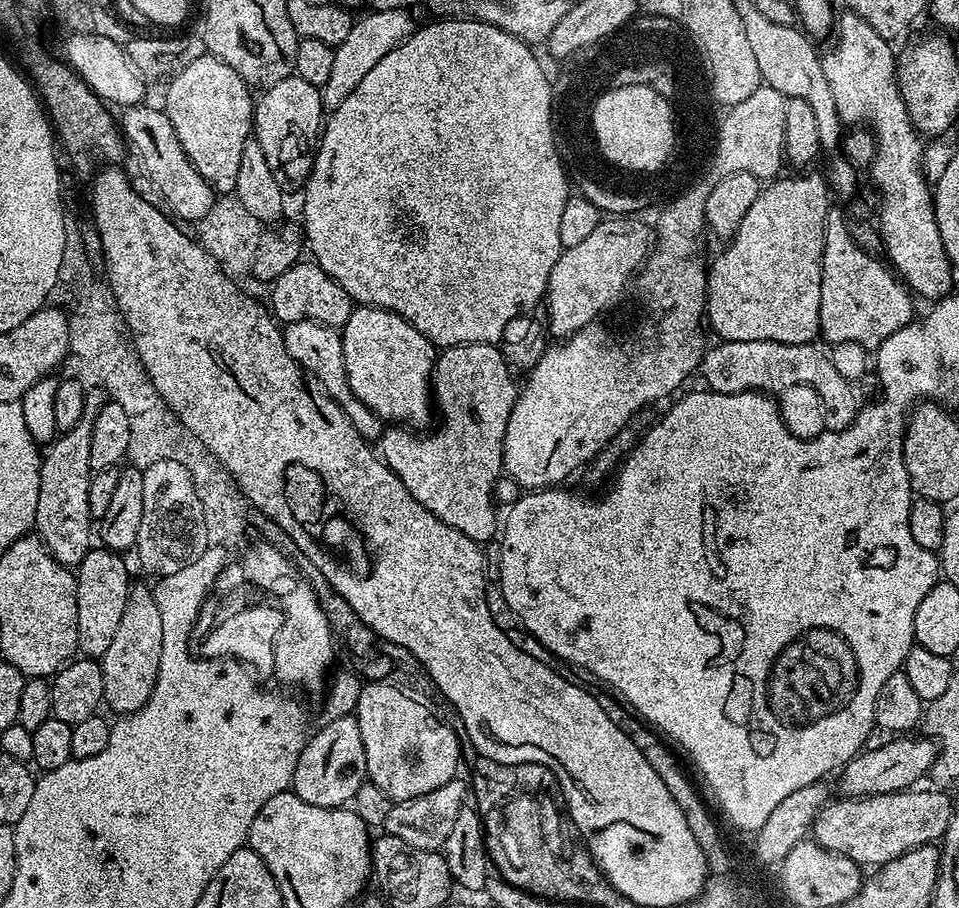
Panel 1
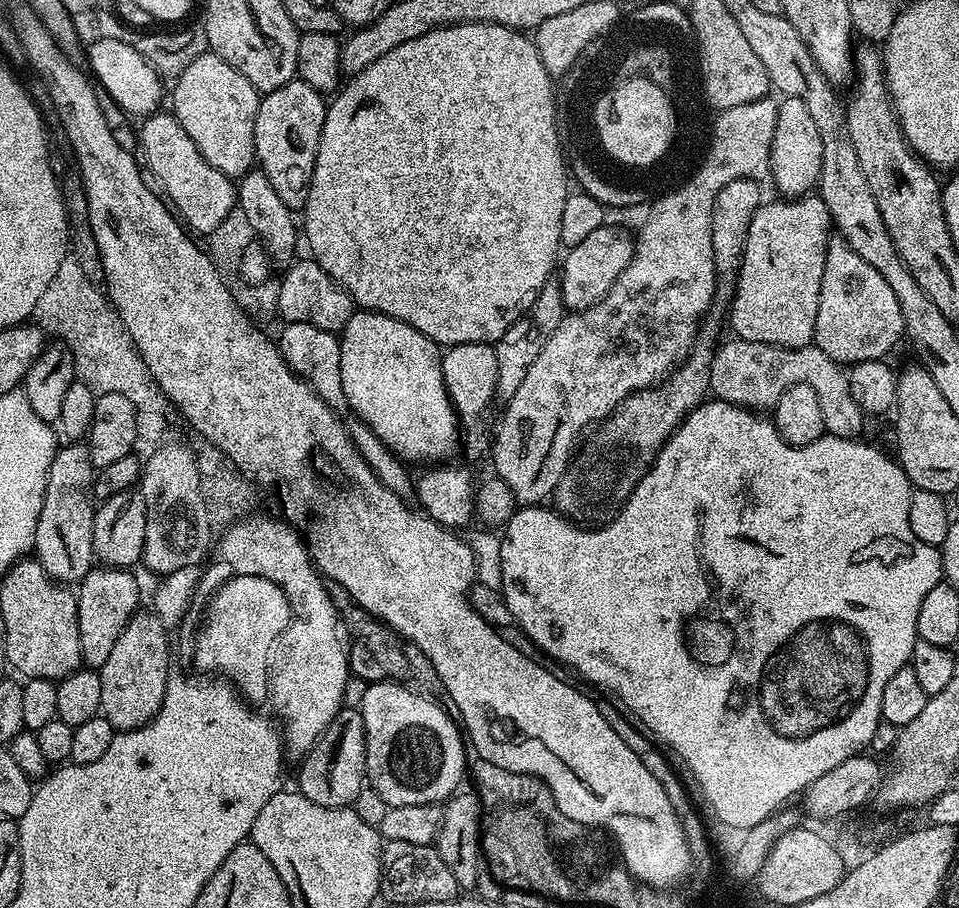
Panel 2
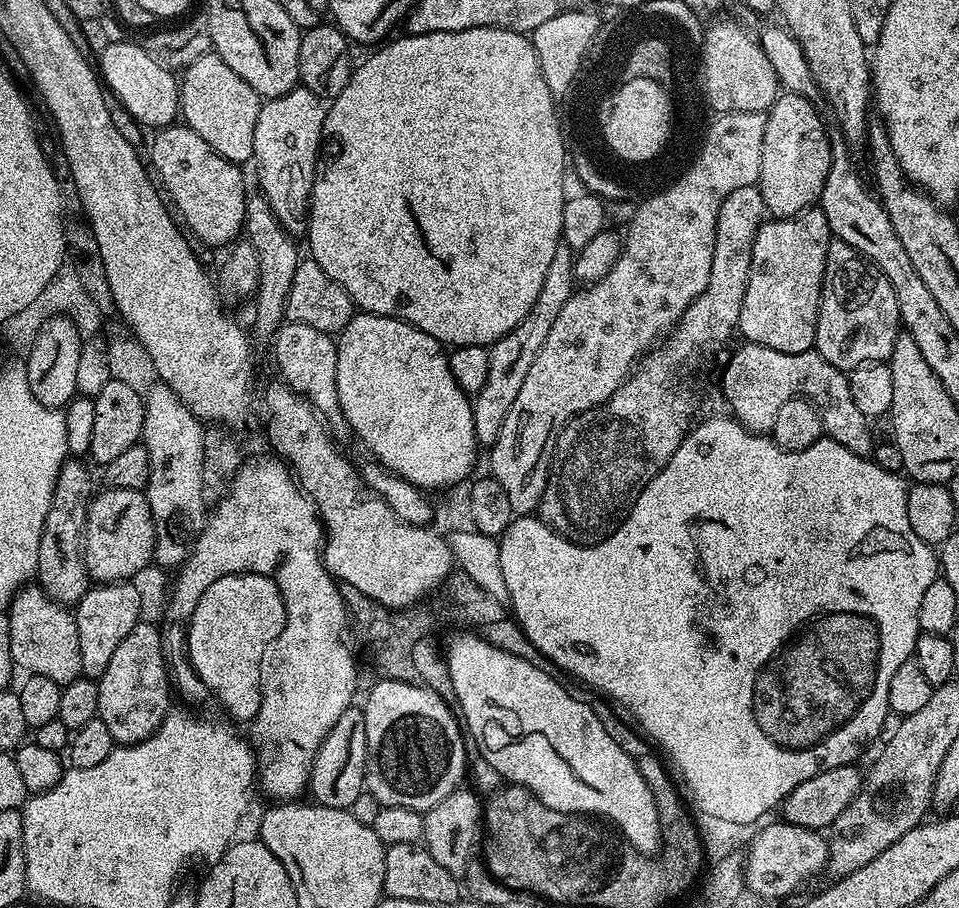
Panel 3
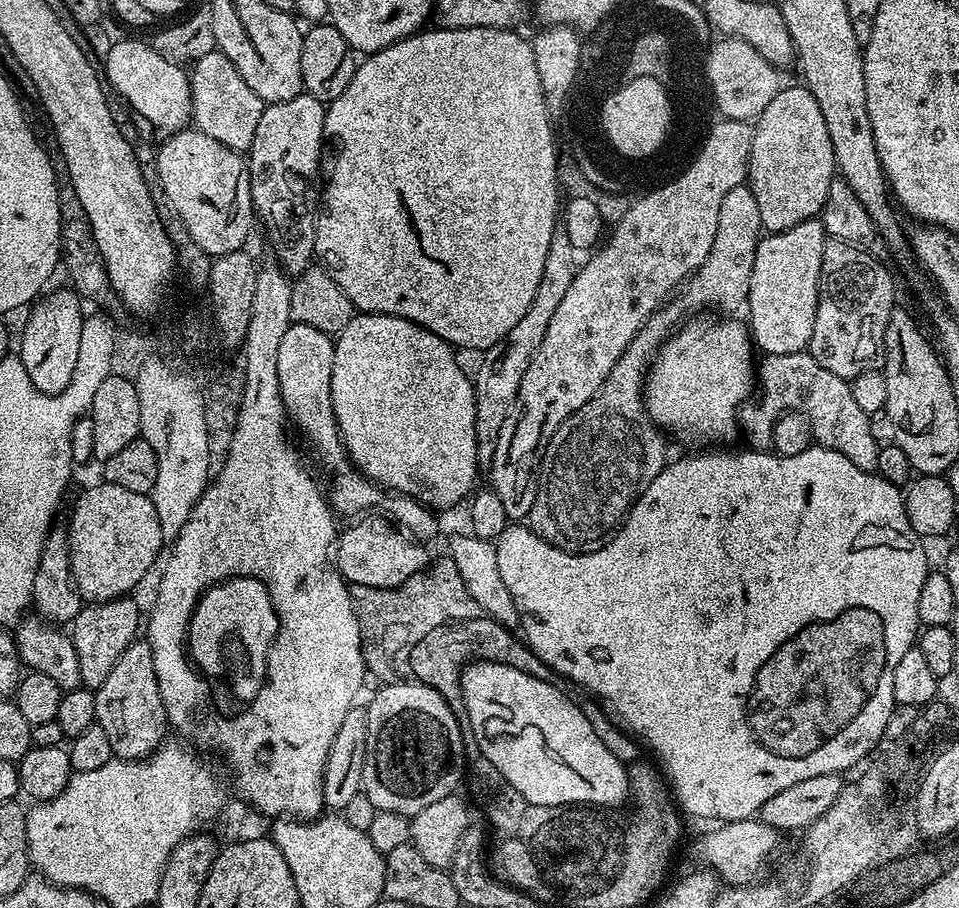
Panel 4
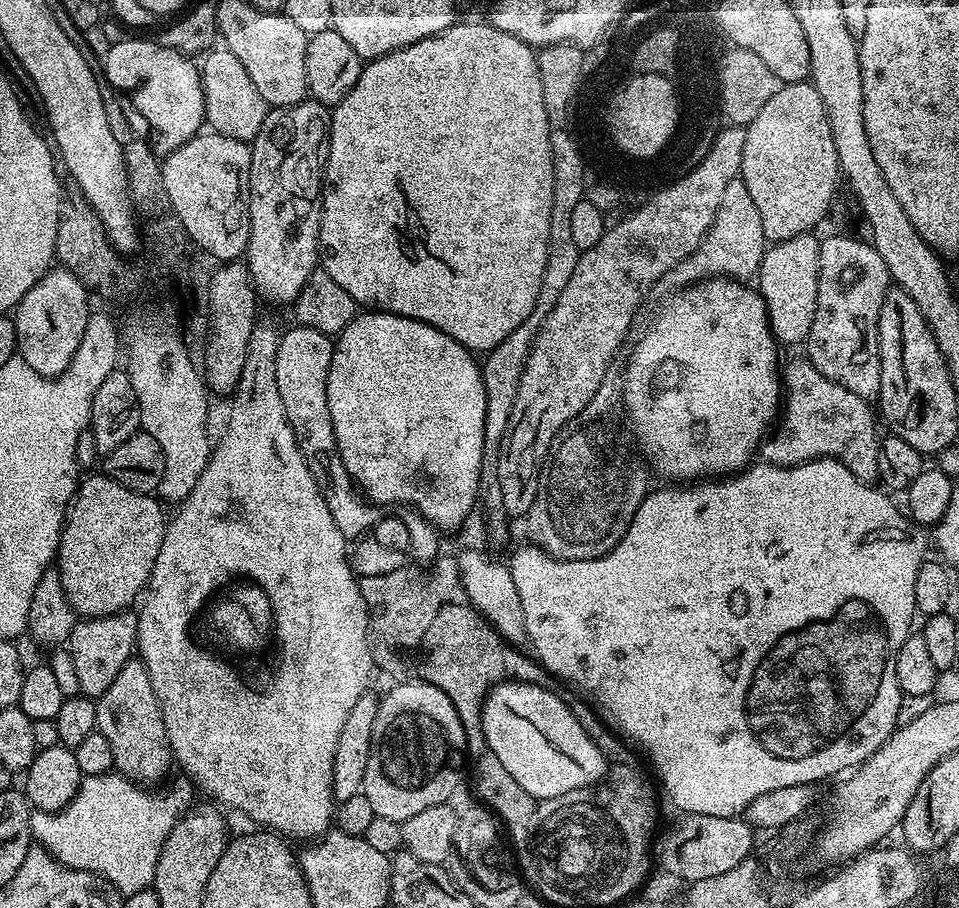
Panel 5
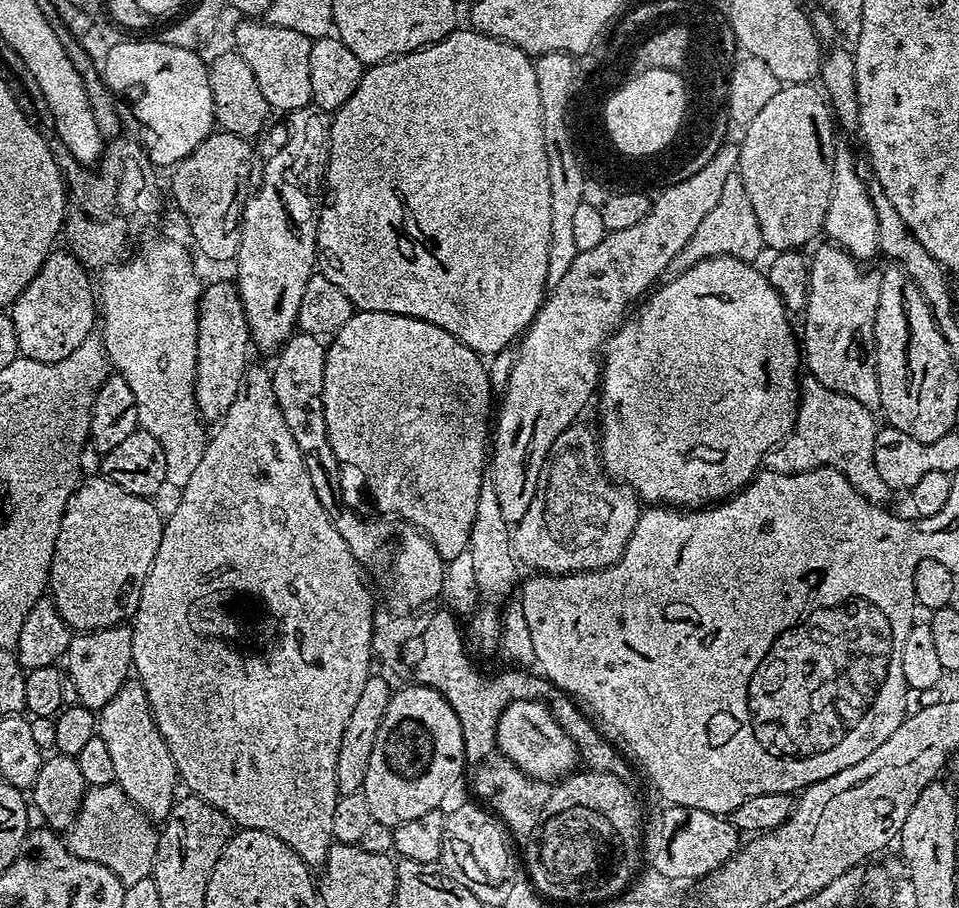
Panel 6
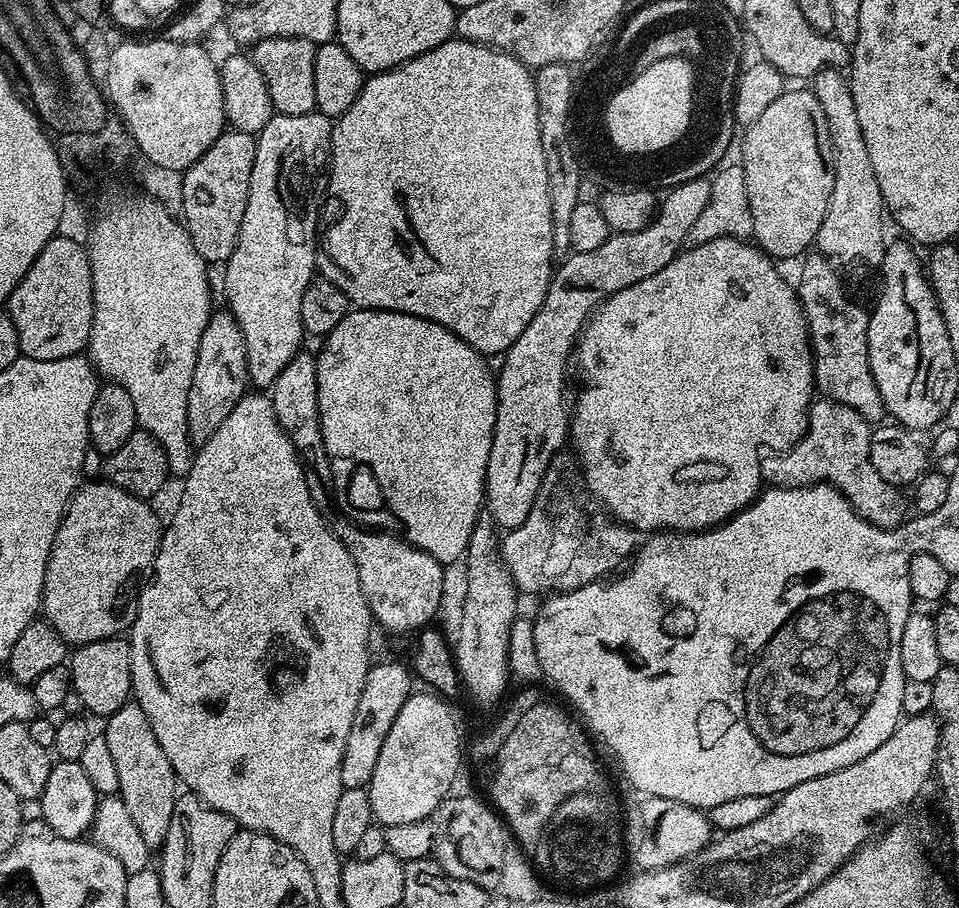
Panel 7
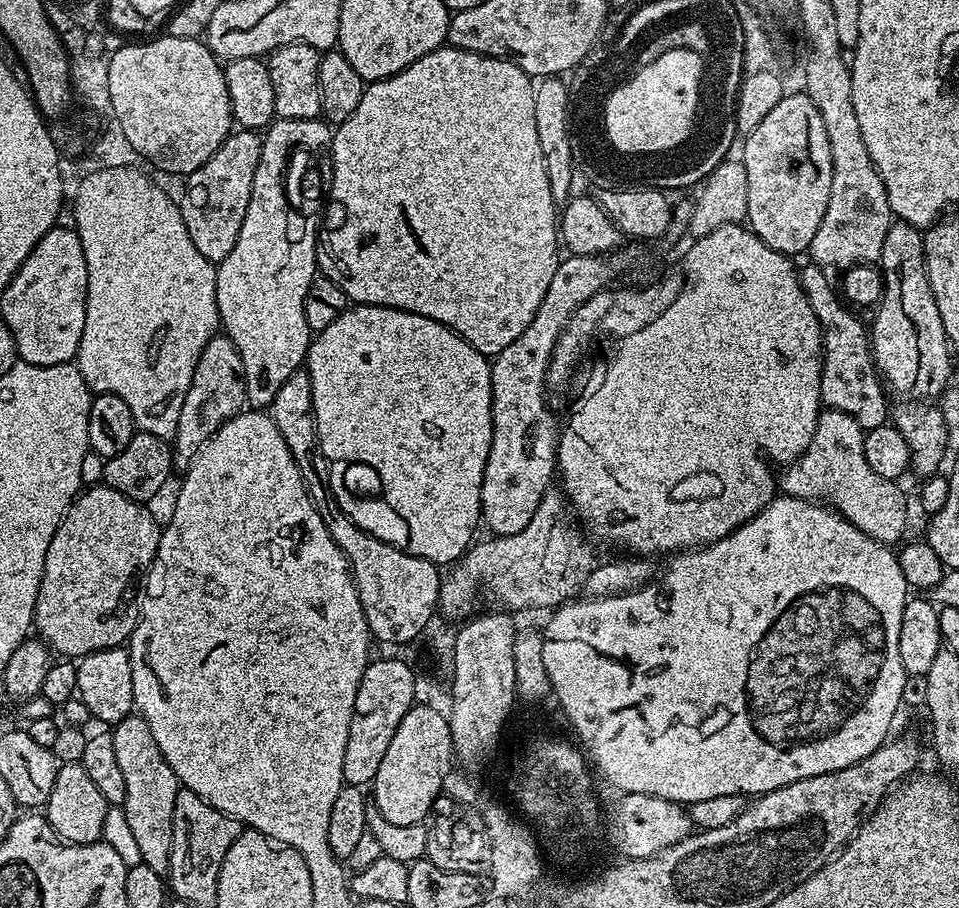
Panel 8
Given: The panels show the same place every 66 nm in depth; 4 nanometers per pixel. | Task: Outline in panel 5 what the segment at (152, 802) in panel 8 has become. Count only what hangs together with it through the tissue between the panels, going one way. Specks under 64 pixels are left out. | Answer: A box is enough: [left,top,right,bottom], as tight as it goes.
[96,658,173,782]

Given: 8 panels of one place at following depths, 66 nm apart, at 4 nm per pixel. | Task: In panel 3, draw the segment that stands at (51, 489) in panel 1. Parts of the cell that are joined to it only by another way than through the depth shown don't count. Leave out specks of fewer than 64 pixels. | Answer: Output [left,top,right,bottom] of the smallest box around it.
[35,458,93,606]

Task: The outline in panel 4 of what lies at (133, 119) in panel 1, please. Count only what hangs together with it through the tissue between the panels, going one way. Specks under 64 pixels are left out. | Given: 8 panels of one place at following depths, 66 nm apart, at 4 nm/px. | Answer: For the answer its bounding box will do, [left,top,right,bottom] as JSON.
[154,126,254,258]

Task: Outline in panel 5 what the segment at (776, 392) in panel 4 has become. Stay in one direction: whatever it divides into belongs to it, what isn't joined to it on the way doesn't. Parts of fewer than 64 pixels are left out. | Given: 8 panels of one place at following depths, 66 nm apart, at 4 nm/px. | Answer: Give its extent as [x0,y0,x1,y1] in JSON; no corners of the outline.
[758,358,882,482]

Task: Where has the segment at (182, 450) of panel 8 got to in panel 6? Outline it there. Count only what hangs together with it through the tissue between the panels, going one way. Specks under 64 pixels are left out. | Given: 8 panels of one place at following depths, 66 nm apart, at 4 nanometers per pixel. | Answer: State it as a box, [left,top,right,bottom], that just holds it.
[196,279,250,418]

